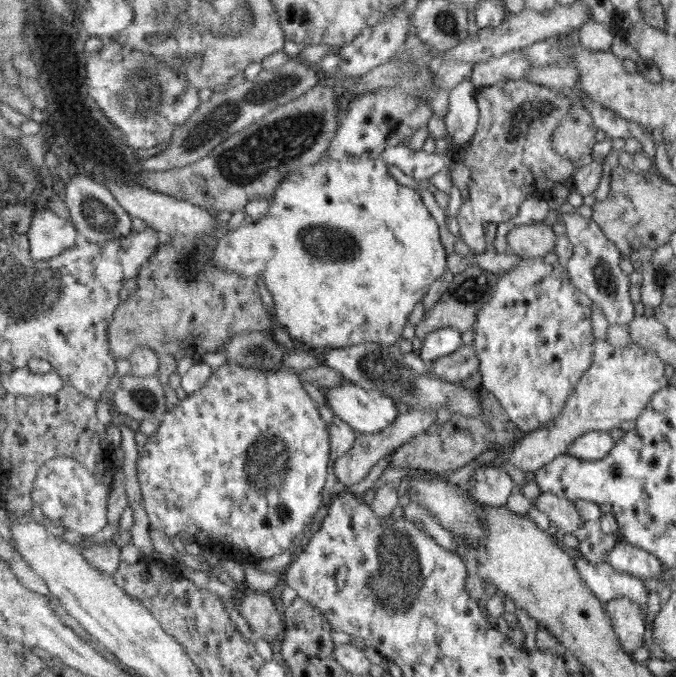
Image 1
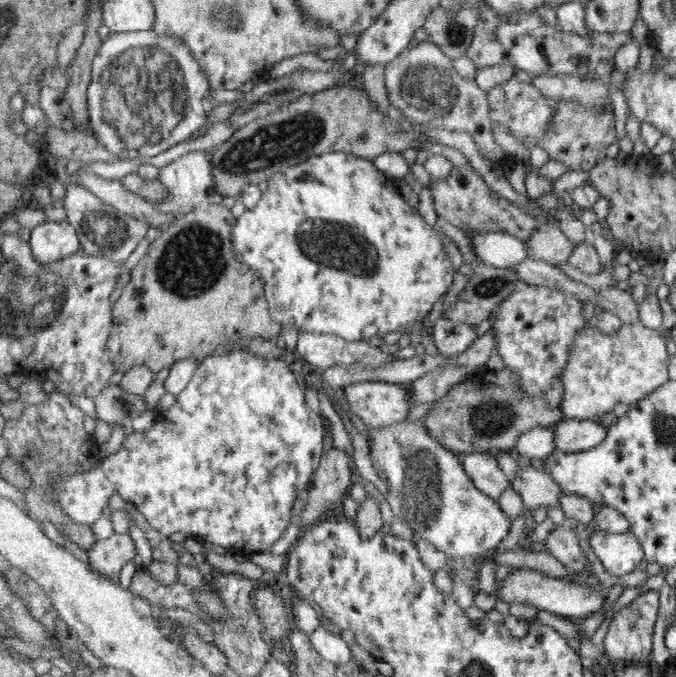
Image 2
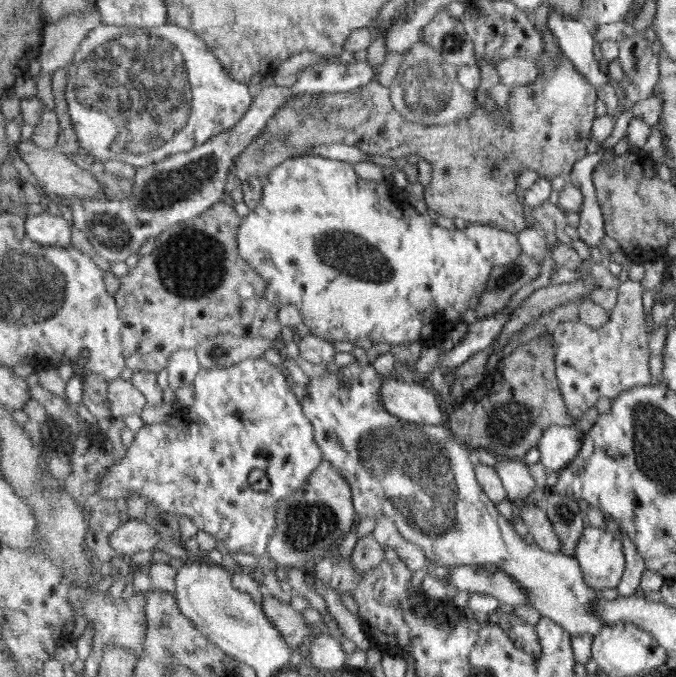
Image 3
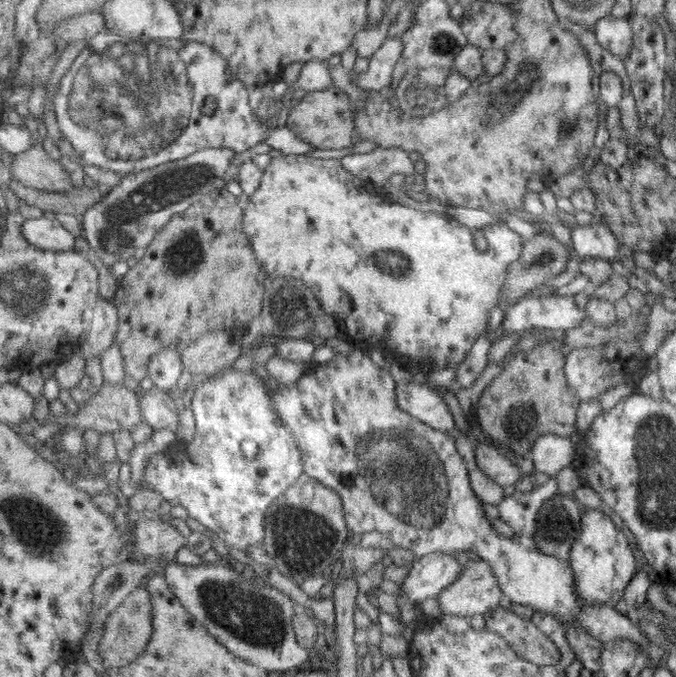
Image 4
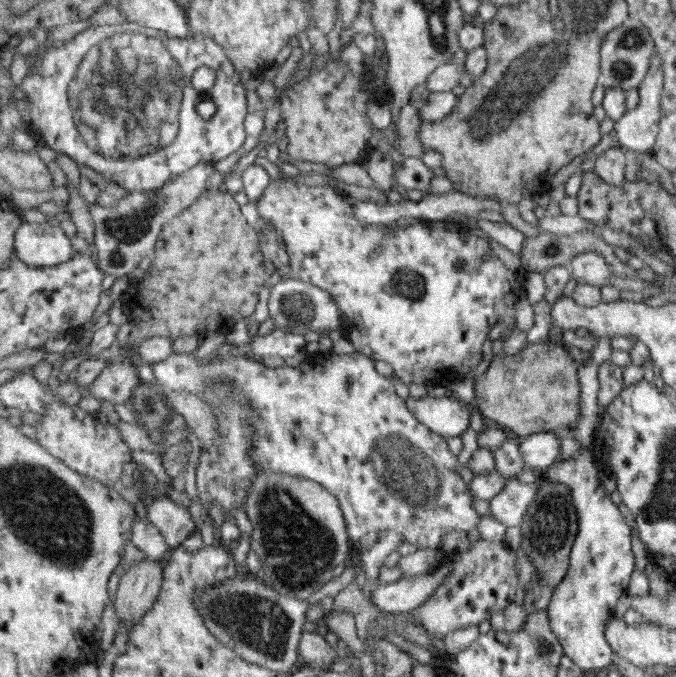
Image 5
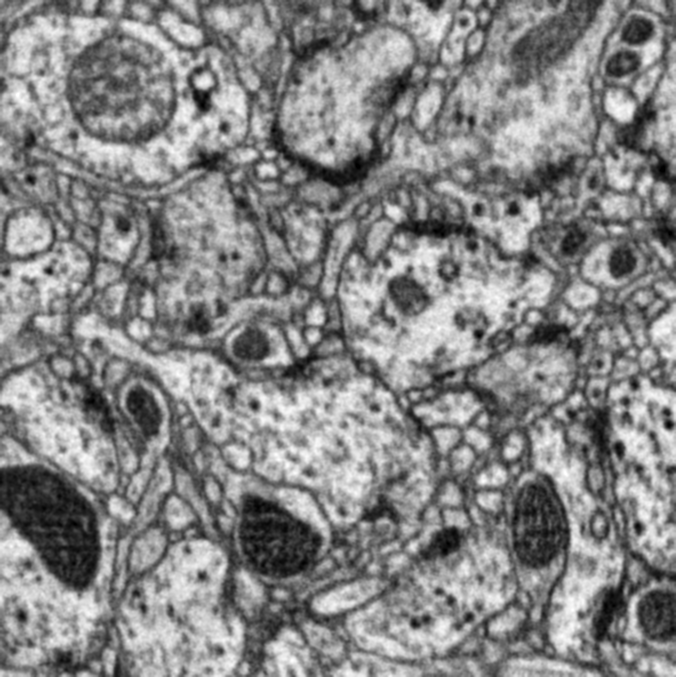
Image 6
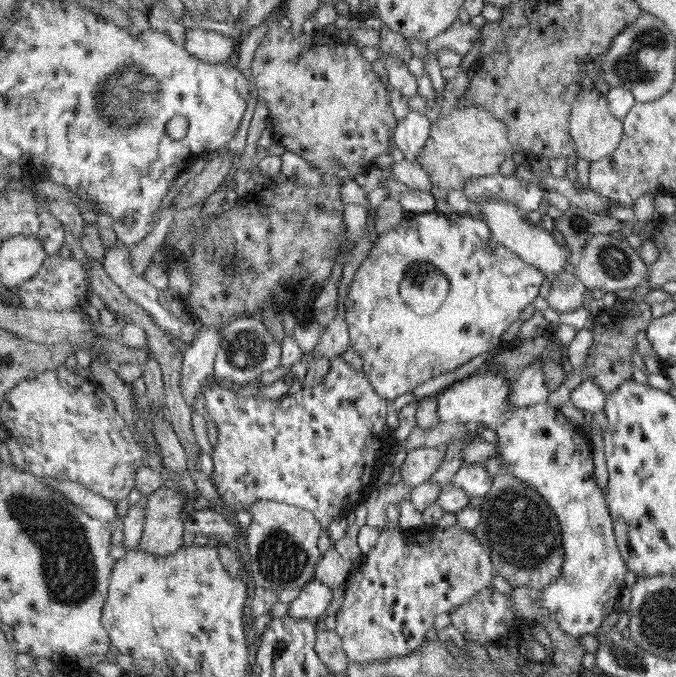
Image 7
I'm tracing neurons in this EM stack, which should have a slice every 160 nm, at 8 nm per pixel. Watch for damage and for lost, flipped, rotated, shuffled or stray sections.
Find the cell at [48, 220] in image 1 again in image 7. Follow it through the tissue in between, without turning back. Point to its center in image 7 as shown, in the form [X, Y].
[22, 258]

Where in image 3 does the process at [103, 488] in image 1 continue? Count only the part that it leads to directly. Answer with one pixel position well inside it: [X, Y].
[198, 465]

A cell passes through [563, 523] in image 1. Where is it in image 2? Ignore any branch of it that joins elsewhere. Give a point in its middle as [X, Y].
[539, 490]

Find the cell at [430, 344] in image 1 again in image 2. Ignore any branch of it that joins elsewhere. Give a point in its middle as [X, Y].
[452, 337]

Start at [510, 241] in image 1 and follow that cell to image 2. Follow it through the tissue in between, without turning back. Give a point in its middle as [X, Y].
[547, 244]

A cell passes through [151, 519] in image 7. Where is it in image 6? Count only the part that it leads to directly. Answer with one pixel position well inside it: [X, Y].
[151, 549]

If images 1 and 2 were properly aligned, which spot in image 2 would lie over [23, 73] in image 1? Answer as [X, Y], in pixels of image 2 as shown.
[37, 73]

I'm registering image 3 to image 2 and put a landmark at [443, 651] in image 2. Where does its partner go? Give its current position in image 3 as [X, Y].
[450, 650]

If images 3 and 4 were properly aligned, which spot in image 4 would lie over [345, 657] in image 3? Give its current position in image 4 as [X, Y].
[341, 656]

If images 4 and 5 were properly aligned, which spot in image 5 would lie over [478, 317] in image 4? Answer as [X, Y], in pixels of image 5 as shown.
[478, 324]

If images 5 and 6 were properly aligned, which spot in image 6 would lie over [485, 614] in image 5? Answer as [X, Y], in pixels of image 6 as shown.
[488, 619]

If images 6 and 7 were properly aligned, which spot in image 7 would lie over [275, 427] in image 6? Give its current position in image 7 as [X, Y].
[285, 440]

